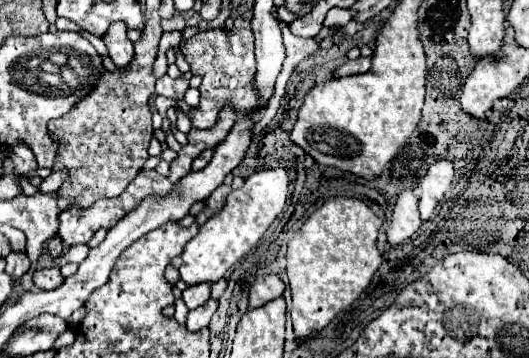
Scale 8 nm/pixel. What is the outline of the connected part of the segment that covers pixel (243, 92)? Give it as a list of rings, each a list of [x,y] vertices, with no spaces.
[[[237,17],[231,29],[217,27],[199,31],[191,39],[183,43],[183,57],[191,67],[193,75],[199,75],[203,81],[199,85],[201,103],[191,109],[191,123],[197,129],[209,129],[215,125],[219,111],[223,105],[235,105],[239,117],[255,105],[255,93],[251,93],[251,77],[255,77],[255,53],[253,53],[253,37],[251,25],[243,17]]]

